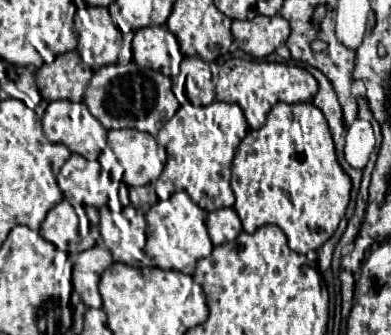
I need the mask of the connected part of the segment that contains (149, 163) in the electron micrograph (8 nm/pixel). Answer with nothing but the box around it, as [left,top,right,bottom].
[107,130,165,186]

